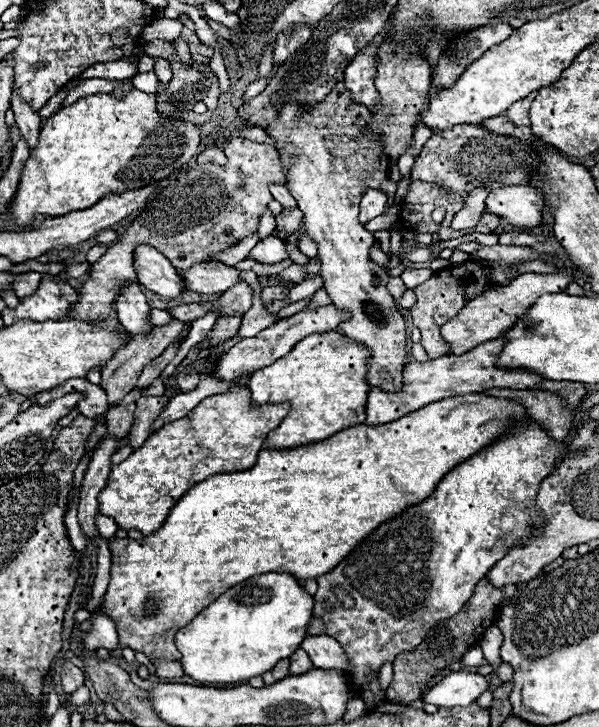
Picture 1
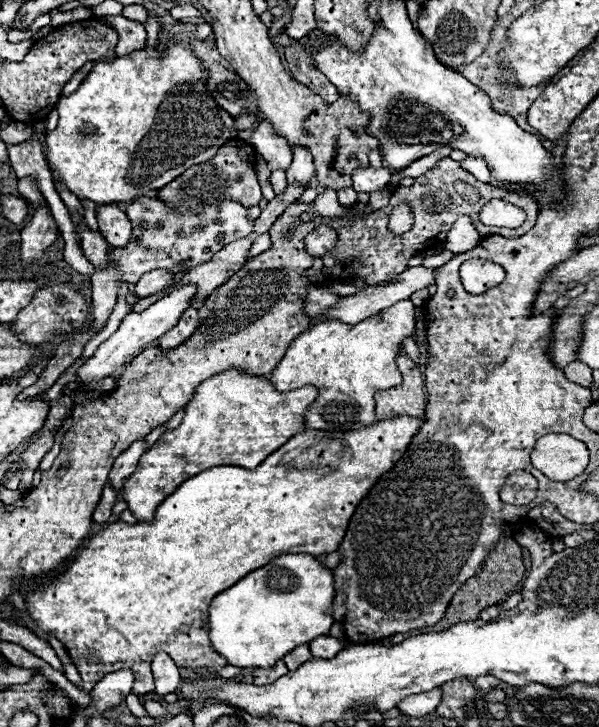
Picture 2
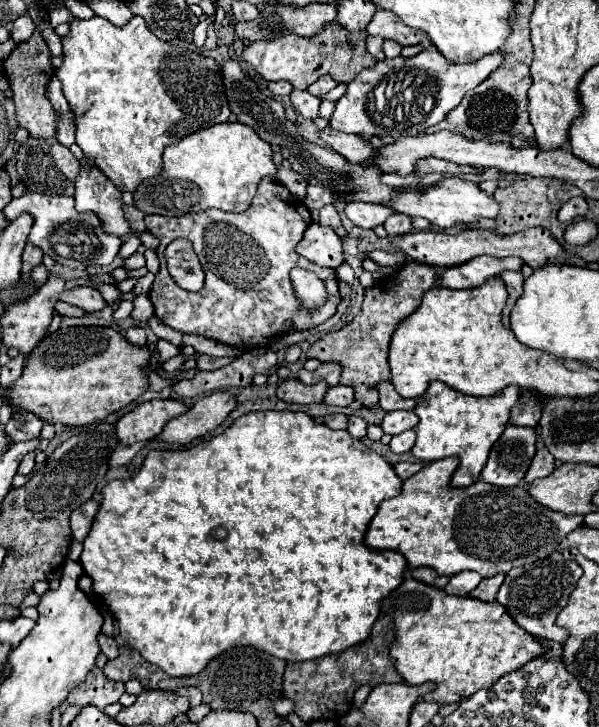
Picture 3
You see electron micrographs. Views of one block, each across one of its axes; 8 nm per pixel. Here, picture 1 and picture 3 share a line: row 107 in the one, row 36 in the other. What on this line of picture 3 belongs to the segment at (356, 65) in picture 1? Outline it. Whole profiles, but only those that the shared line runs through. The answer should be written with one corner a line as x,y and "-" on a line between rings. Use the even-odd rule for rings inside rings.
368,36
366,38
366,48
368,48
368,52
376,58
376,60
382,60
382,58
386,58
384,52
382,52
382,38
372,38
372,36

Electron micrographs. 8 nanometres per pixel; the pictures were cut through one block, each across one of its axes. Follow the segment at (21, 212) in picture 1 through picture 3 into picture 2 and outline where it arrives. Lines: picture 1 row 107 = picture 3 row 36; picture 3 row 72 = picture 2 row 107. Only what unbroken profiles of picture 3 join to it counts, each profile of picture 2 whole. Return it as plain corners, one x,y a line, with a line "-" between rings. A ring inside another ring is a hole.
172,34
164,50
160,50
160,46
146,46
118,56
112,62
96,62
78,90
60,98
56,104
58,126
46,134
50,166
72,194
96,204
132,202
136,196
164,188
184,170
210,160
222,144
238,136
234,118
212,100
206,88
206,76
206,68
202,68
190,44
182,42
182,34

